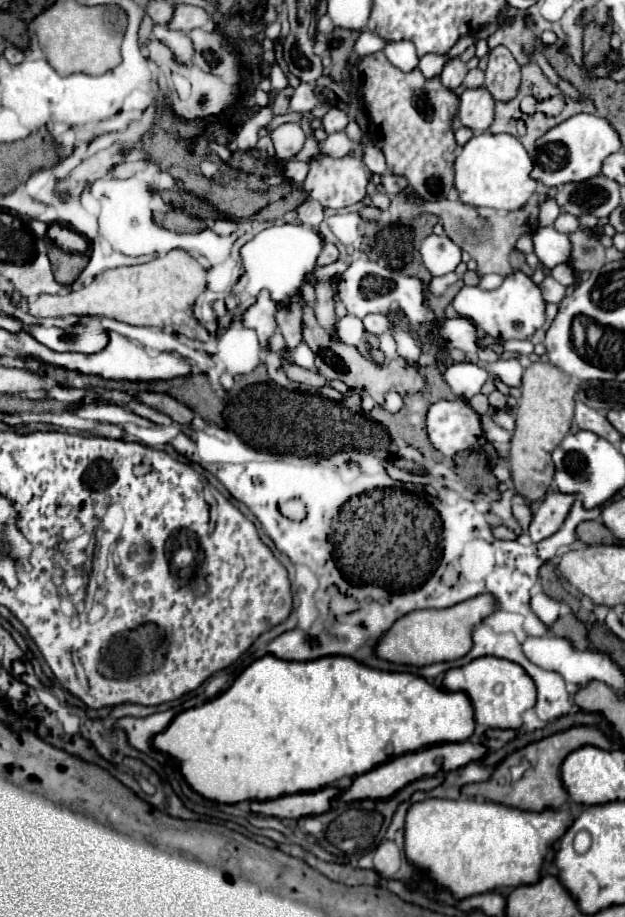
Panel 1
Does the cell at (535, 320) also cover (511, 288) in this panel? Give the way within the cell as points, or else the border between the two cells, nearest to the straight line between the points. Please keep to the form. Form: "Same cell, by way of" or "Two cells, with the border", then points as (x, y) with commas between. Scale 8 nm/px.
Same cell, by way of (523, 305)

